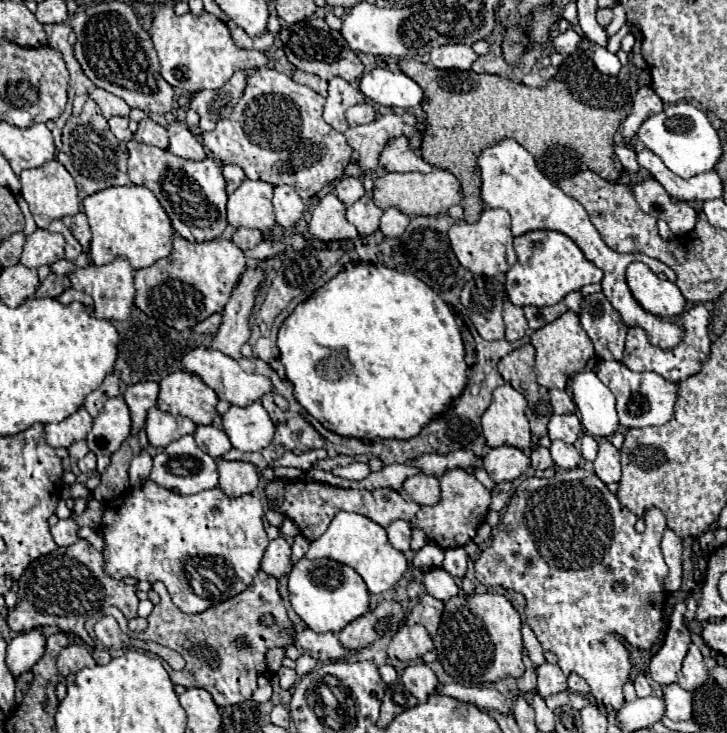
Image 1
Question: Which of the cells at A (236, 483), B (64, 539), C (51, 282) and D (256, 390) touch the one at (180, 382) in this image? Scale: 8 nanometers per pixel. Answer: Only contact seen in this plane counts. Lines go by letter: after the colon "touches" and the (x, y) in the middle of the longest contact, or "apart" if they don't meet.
A: apart
B: apart
C: apart
D: touches (201, 381)

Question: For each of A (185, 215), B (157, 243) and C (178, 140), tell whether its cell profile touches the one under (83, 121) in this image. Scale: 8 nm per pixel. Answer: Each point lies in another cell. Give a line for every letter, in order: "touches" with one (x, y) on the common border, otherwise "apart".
A: touches (126, 170)
B: touches (105, 188)
C: apart

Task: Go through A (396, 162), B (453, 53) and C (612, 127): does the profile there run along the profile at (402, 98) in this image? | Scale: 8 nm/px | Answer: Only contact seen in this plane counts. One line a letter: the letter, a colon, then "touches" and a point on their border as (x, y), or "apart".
A: apart
B: apart
C: touches (415, 83)

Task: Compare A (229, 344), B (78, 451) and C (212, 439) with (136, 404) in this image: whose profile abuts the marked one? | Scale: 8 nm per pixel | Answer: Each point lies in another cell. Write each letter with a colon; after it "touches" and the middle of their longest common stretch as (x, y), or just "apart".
A: apart
B: apart
C: apart

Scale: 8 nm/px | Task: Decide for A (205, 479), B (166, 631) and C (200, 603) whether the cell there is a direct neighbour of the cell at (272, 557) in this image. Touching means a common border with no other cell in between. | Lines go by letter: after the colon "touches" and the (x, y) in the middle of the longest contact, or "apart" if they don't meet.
A: apart
B: touches (268, 573)
C: touches (263, 554)

